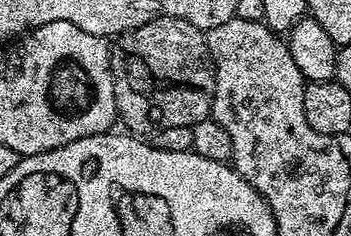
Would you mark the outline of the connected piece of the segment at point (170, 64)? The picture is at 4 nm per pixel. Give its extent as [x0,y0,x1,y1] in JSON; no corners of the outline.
[109,18,215,136]

